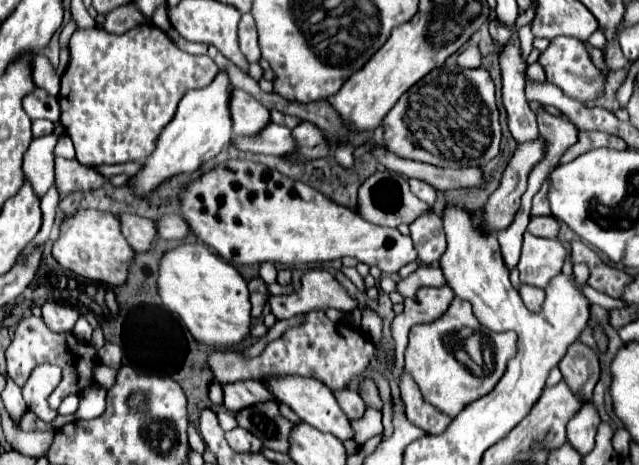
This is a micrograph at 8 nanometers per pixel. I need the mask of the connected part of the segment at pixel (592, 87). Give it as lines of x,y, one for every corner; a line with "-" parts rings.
560,36
556,40
550,42
550,46
540,54
538,62
544,66
546,70
546,80
556,84
558,88
562,88
562,92
578,102
584,102
584,104
590,104
594,102
600,94
602,94
602,88
604,88
604,74
592,64
584,44
580,40
572,40
572,38
566,38
566,36

